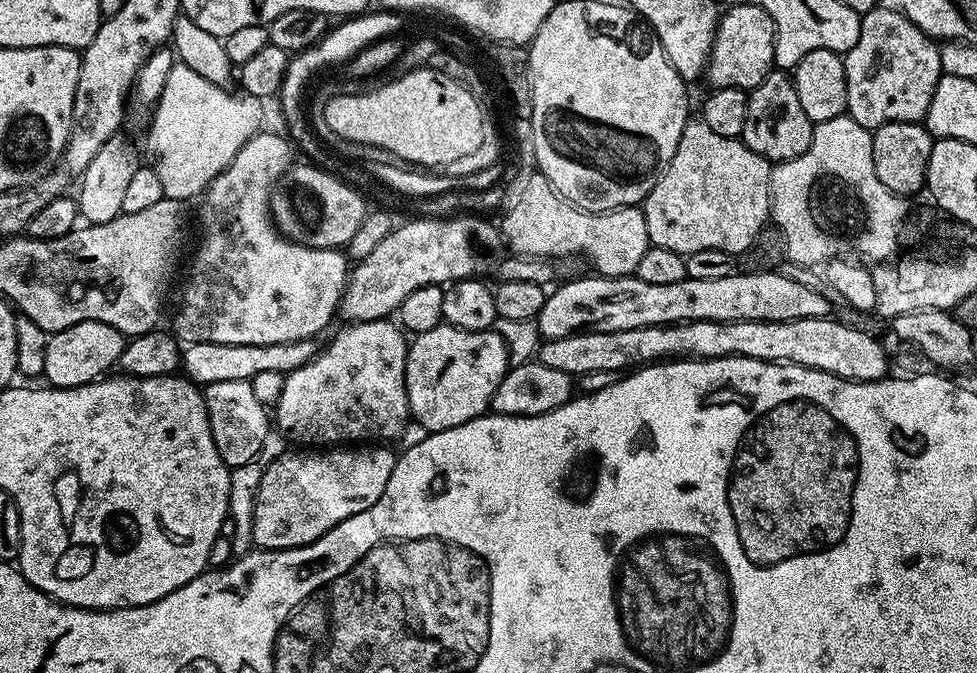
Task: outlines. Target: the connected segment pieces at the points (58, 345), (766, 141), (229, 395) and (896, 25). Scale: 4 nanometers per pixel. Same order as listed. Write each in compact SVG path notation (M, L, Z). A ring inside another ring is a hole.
M83 320L49 335L43 379L54 388L77 388L90 384L119 365L125 347L126 337L114 326L97 320Z
M773 70L757 88L751 89L742 143L750 150L754 150L754 154L766 157L769 162L793 160L801 156L810 146L813 127L812 120L806 118L806 110L802 110L802 102L798 102L798 90L792 84L791 75L784 70Z
M252 381L214 382L203 385L202 391L214 446L218 446L218 454L225 466L231 470L255 460L262 450L262 442L266 442L270 435L270 412L258 402Z
M877 6L862 16L858 42L843 53L847 115L869 130L890 122L923 121L942 75L937 41L892 8Z

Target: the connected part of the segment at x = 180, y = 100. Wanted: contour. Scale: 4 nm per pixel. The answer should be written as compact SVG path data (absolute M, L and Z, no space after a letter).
M173 63L167 69L164 78L164 88L161 90L158 103L155 105L156 113L152 116L152 125L148 128L148 148L152 151L151 167L158 174L158 182L162 182L164 194L167 199L188 202L191 196L199 197L208 183L217 176L246 146L246 142L257 132L261 131L260 104L255 96L247 94L231 96L228 90L221 85L202 78L194 70L190 70L185 64Z

